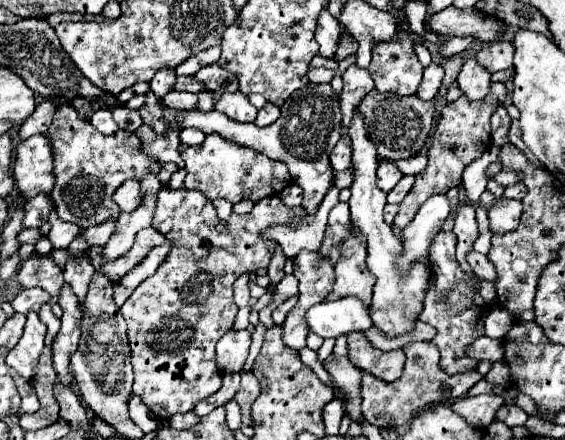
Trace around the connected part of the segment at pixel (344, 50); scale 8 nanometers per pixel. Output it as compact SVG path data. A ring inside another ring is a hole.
M342 26L340 42L336 54L334 54L334 60L340 62L340 60L344 60L346 56L355 55L358 47L358 42L356 42L354 37Z

